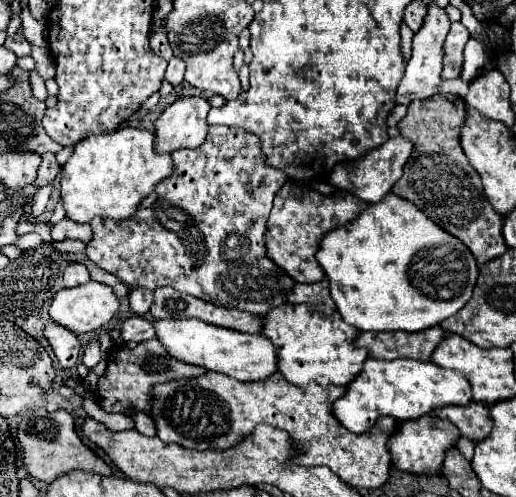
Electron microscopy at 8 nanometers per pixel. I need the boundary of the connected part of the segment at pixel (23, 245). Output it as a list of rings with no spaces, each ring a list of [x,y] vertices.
[[[30,232],[21,236],[18,239],[16,246],[22,250],[30,250],[41,247],[45,243],[46,241],[44,241],[39,234]]]

